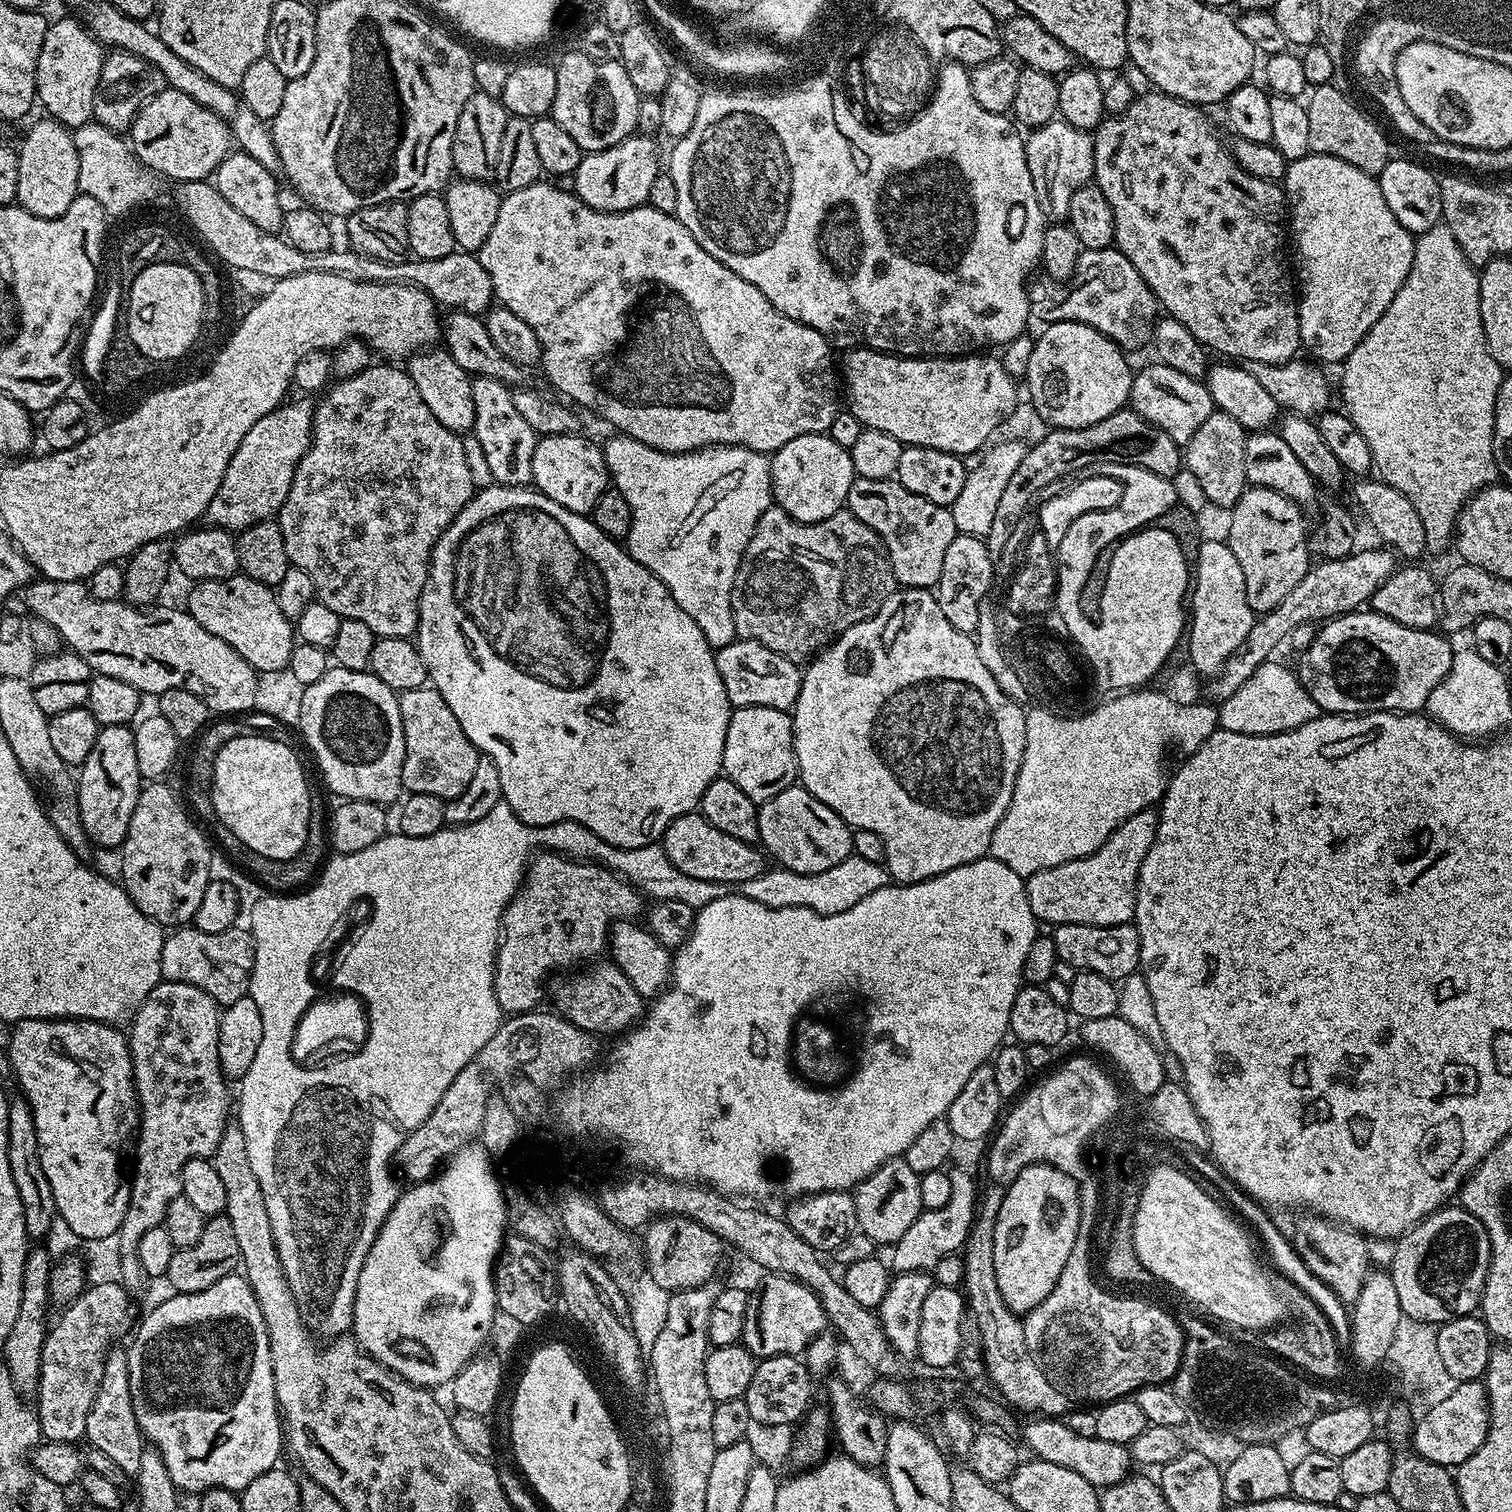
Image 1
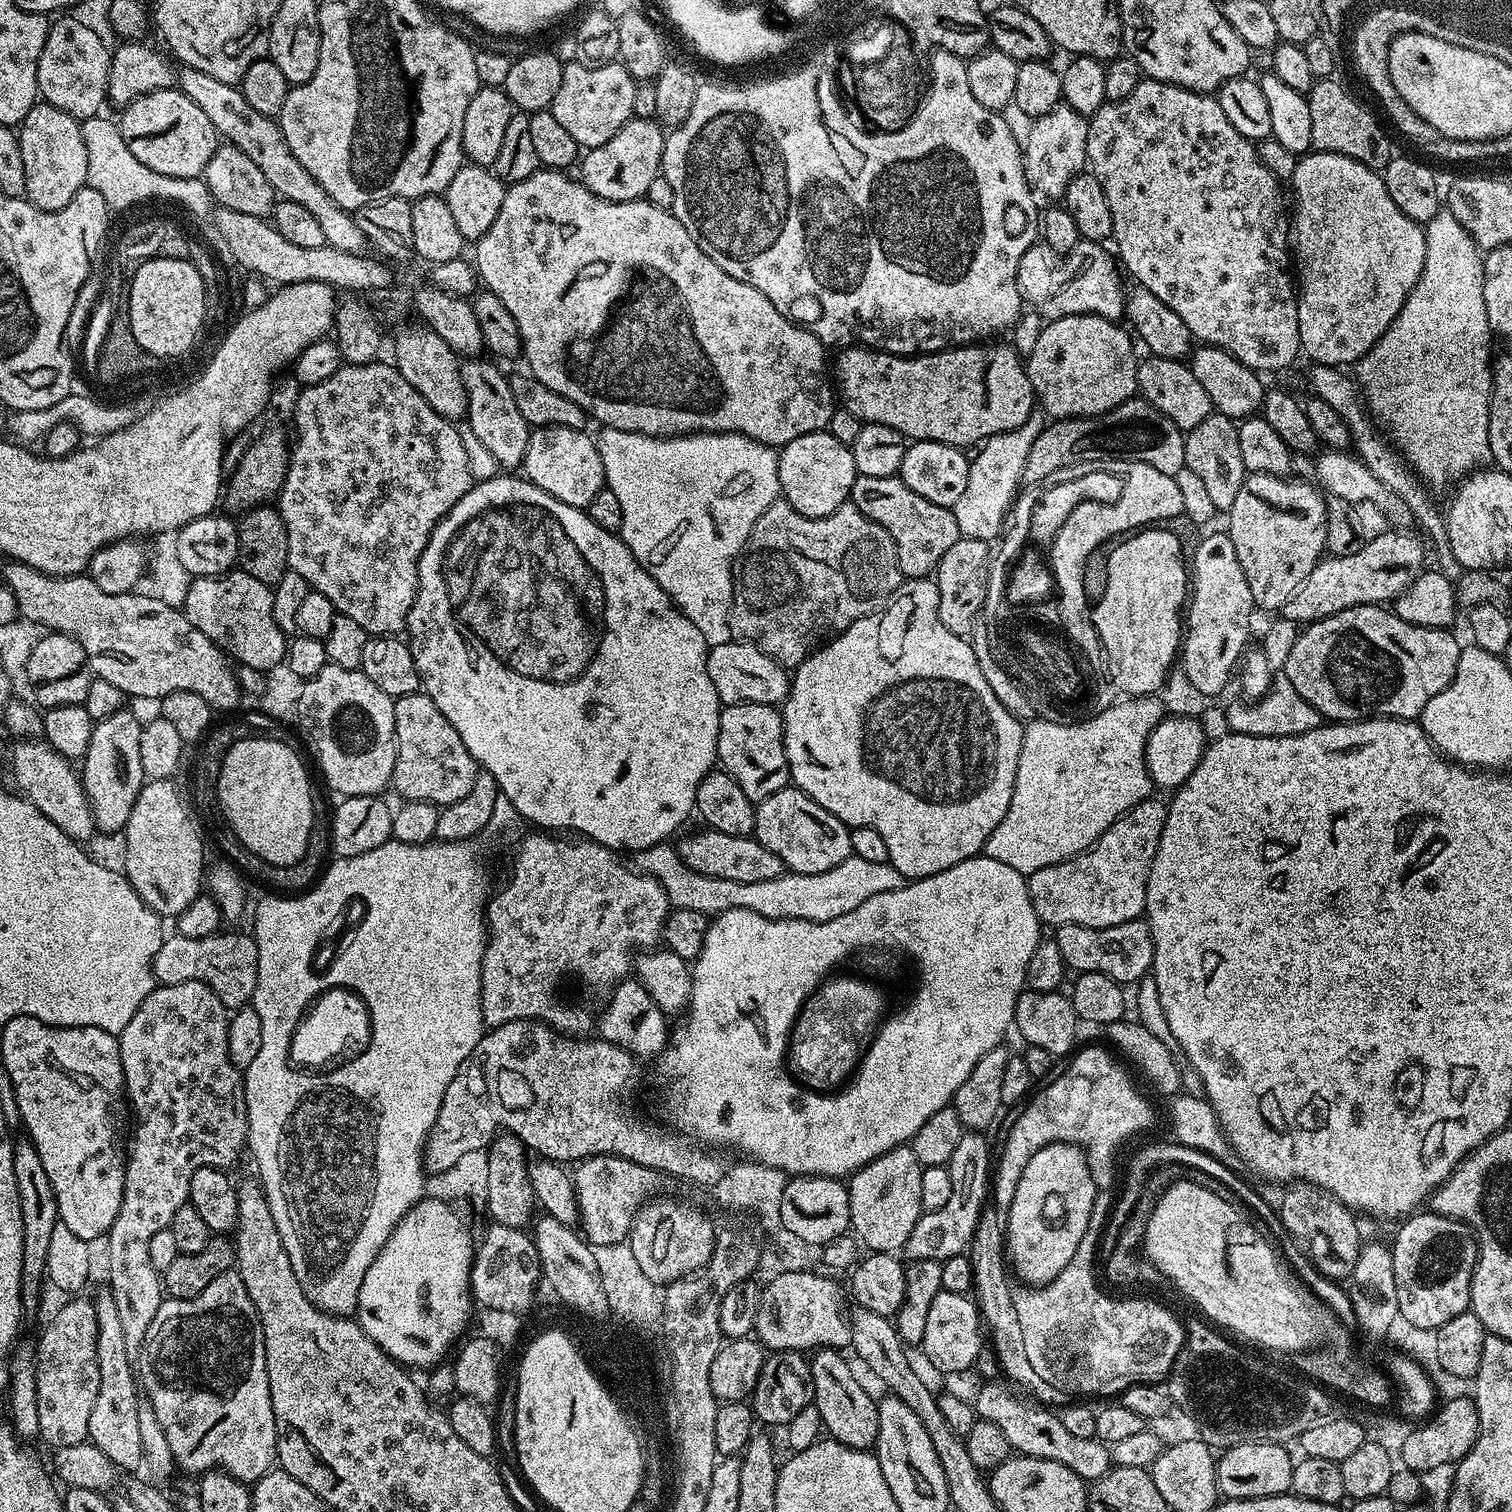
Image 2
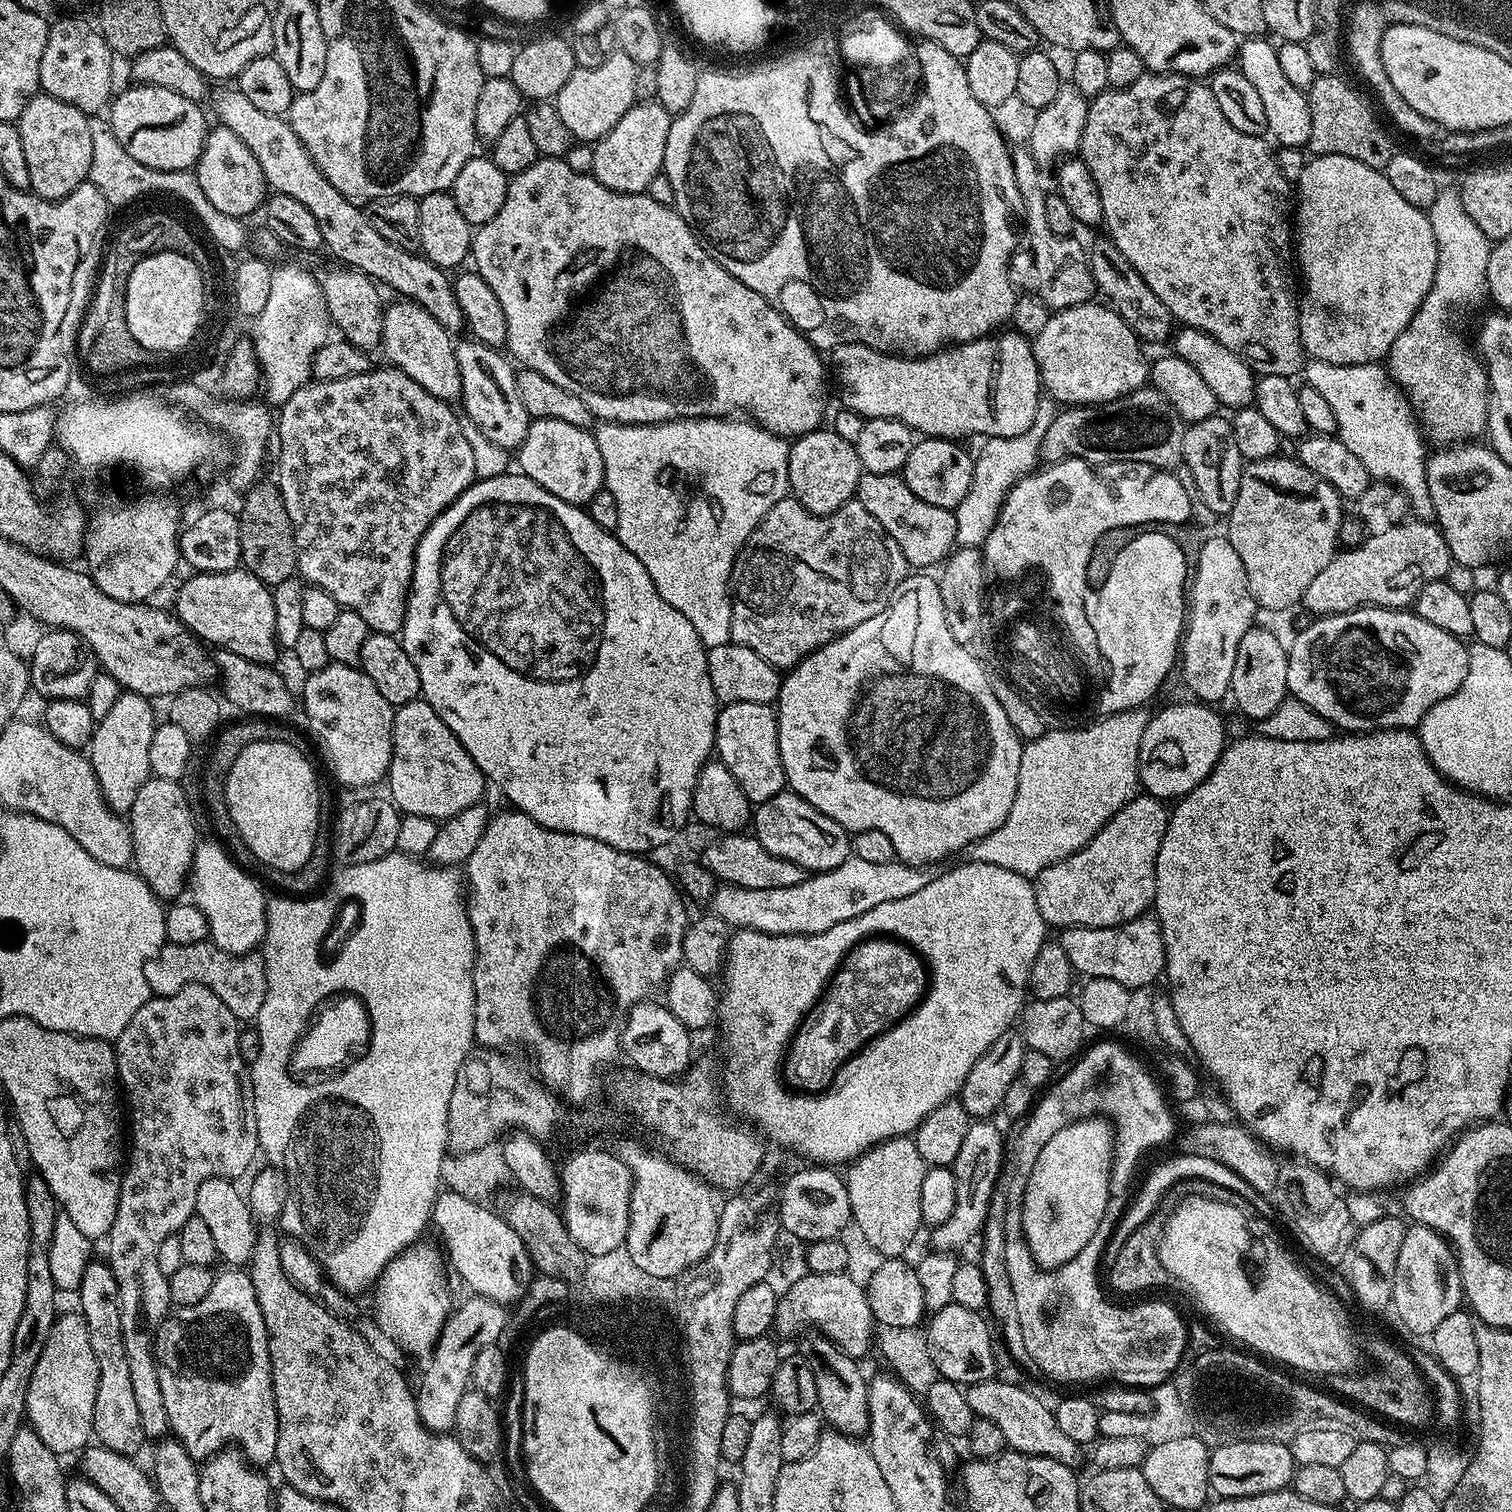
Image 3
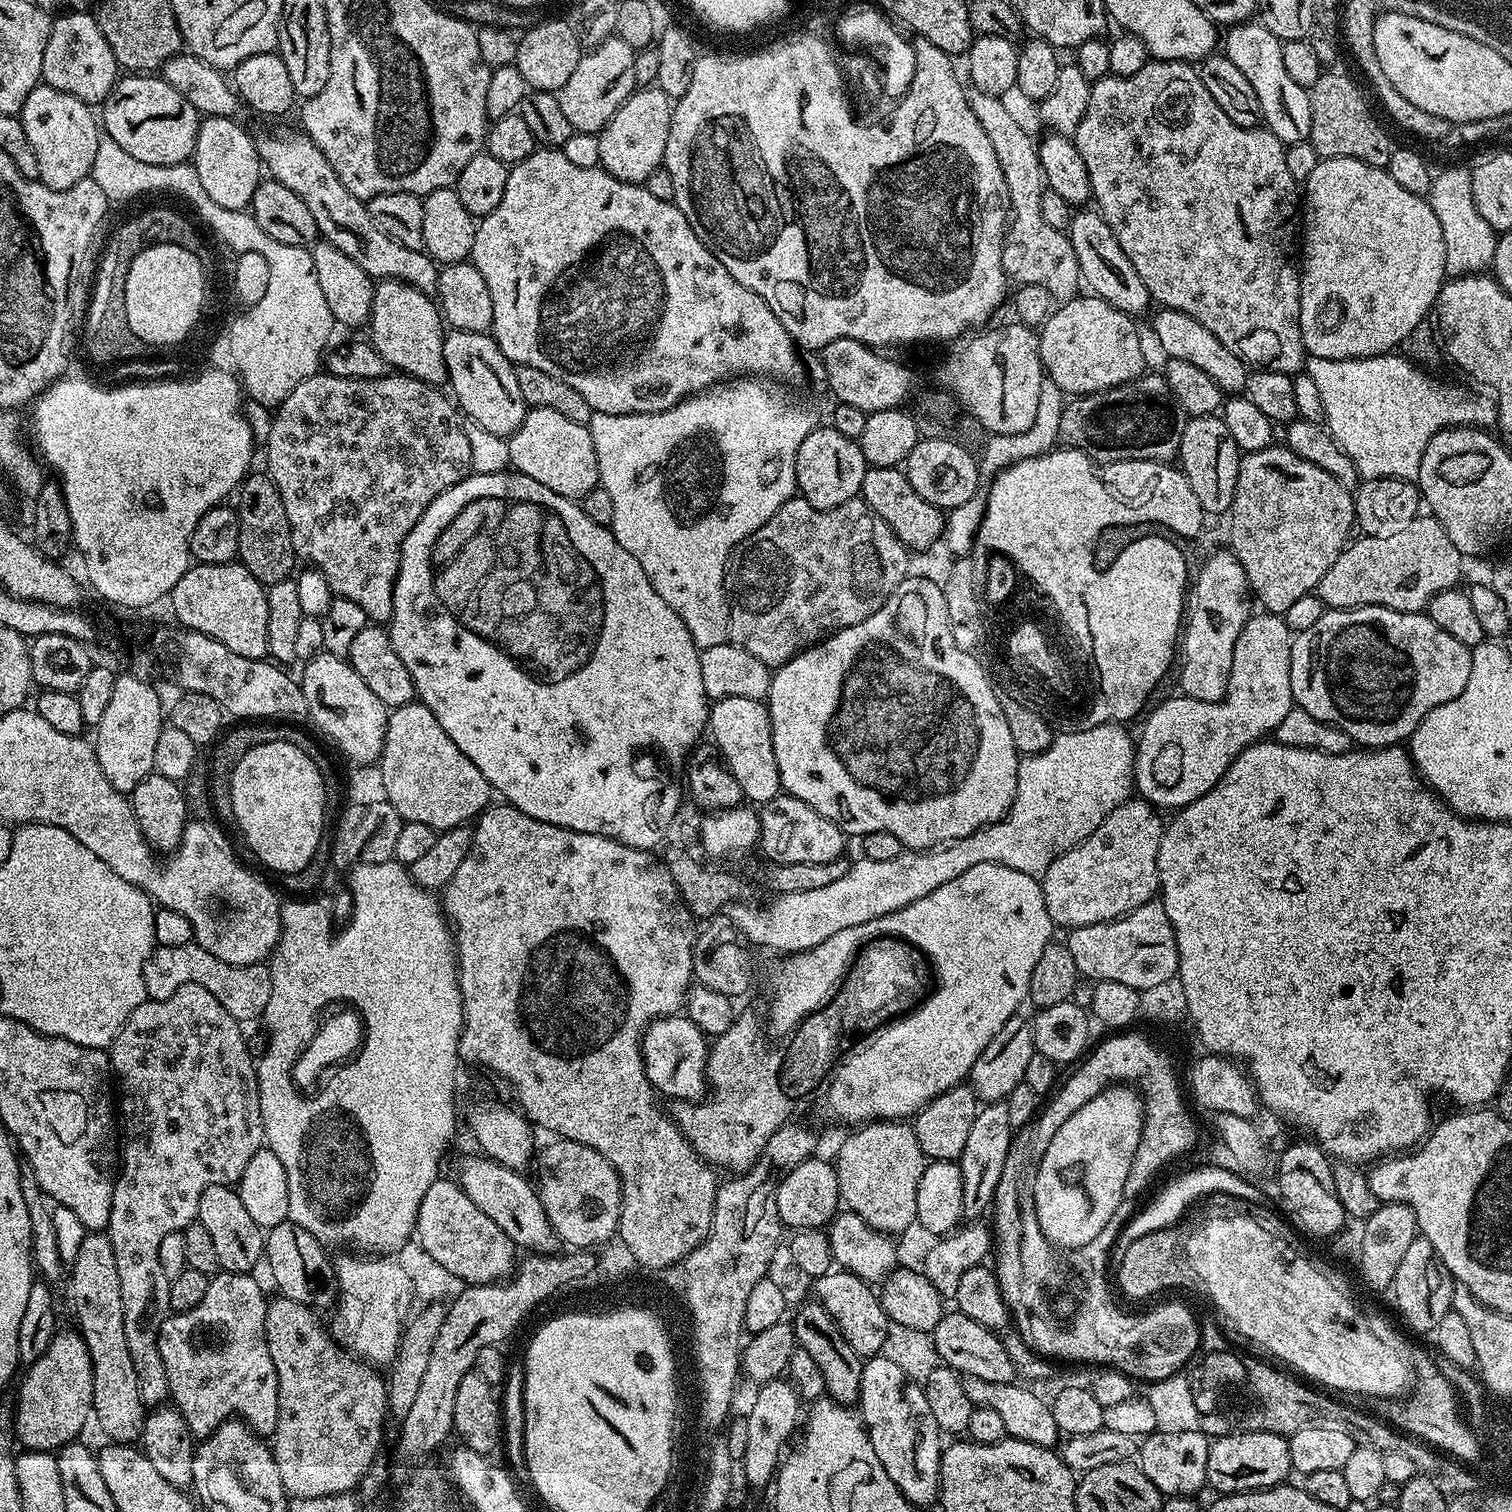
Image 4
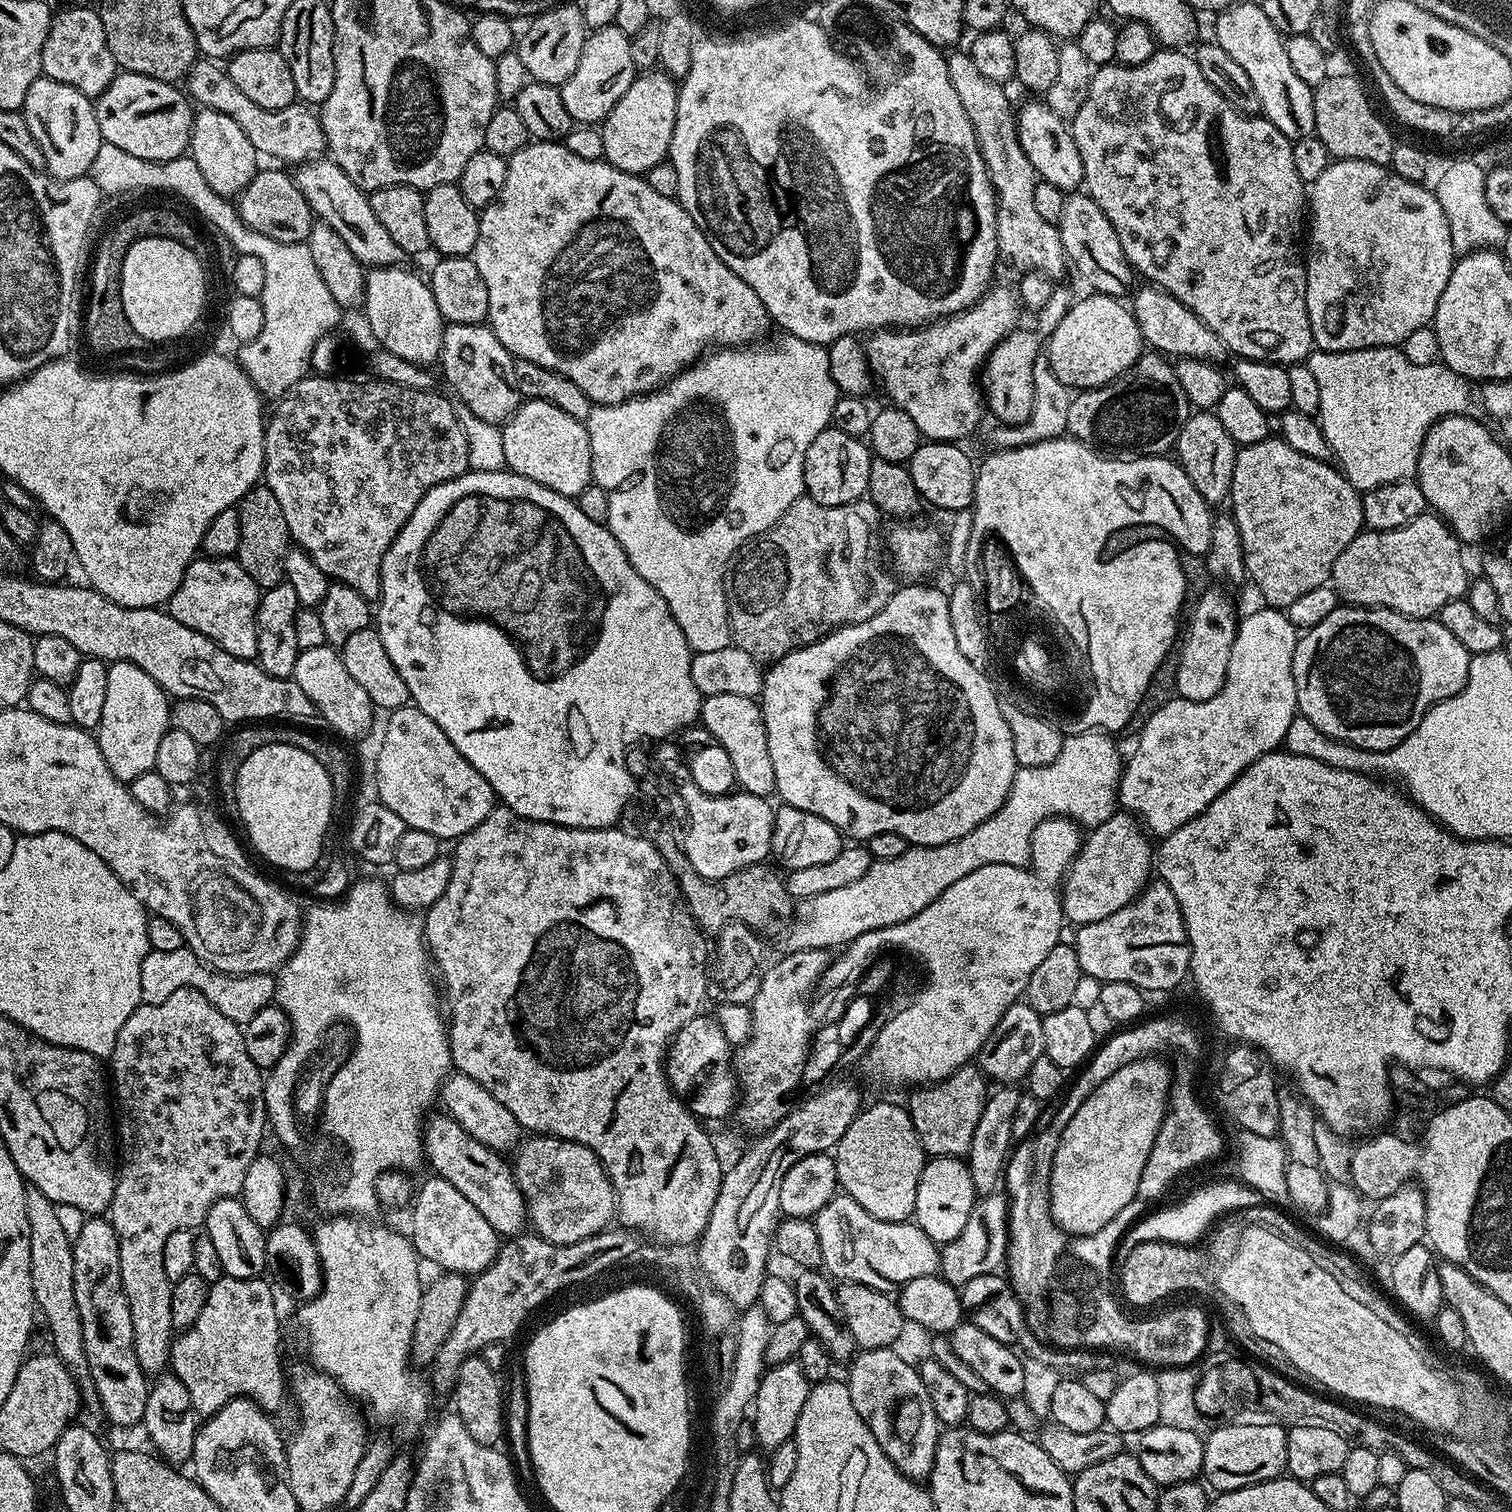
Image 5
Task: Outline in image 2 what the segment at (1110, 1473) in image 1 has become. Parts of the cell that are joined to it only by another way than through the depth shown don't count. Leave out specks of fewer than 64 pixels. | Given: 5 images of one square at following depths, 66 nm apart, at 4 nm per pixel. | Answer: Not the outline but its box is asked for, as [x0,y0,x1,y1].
[974,1384,1113,1482]

